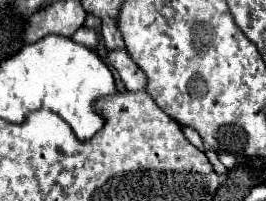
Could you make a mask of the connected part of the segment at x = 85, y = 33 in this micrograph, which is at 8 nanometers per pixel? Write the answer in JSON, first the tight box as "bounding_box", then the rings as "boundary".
{"bounding_box":[71,27,101,51],"boundary":[[[81,27],[81,29],[77,29],[75,31],[75,35],[71,37],[75,43],[79,43],[79,45],[85,45],[85,47],[89,47],[89,49],[93,49],[93,51],[99,51],[99,43],[101,43],[101,37],[99,37],[99,33],[95,31],[95,29],[89,29],[89,27]]]}

